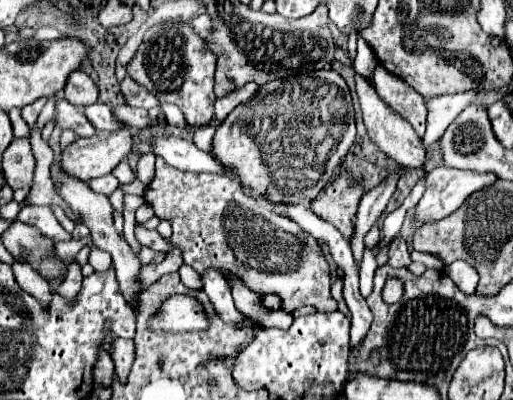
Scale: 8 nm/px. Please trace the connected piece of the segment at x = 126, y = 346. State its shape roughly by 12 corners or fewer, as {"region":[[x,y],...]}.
{"region":[[110,339],[120,383],[126,383],[134,363],[134,341]]}

